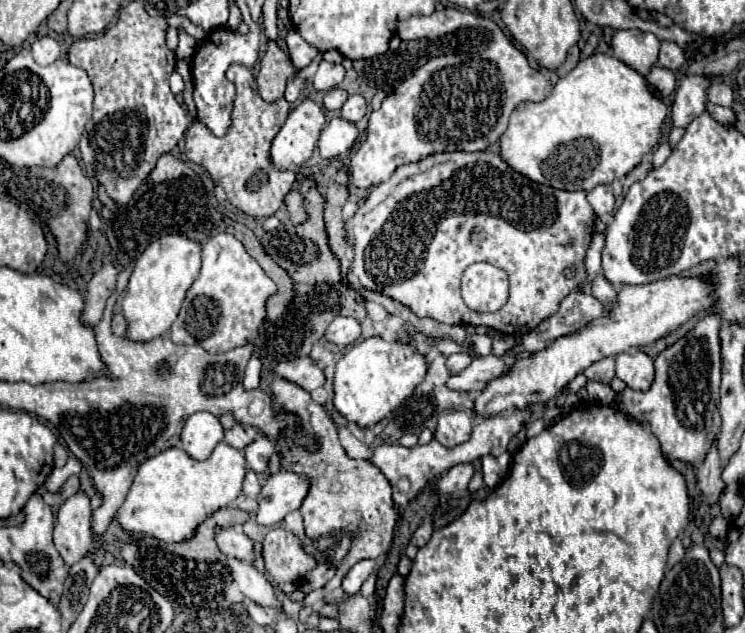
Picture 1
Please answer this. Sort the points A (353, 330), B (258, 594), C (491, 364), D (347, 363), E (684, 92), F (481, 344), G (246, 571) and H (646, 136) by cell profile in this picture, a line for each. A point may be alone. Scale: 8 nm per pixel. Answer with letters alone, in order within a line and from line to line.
A
B G
C
D
E
F
H

